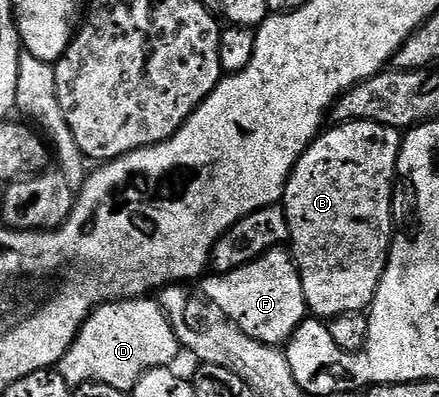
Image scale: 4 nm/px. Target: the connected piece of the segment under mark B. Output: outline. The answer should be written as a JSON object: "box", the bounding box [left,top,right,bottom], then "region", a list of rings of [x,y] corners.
{"box":[282,120,402,318],"region":[[[349,120],[340,122],[337,128],[329,127],[317,137],[315,143],[304,152],[297,162],[292,177],[288,179],[288,186],[284,191],[282,207],[288,216],[288,235],[290,237],[290,251],[296,261],[296,269],[300,271],[302,288],[306,294],[308,311],[316,318],[331,318],[333,316],[345,316],[351,312],[364,312],[371,309],[373,300],[376,299],[376,291],[380,280],[384,277],[384,270],[388,267],[388,258],[392,251],[392,187],[398,181],[396,164],[400,161],[400,147],[402,145],[401,129],[382,126],[378,122],[366,122],[365,120]]]}

